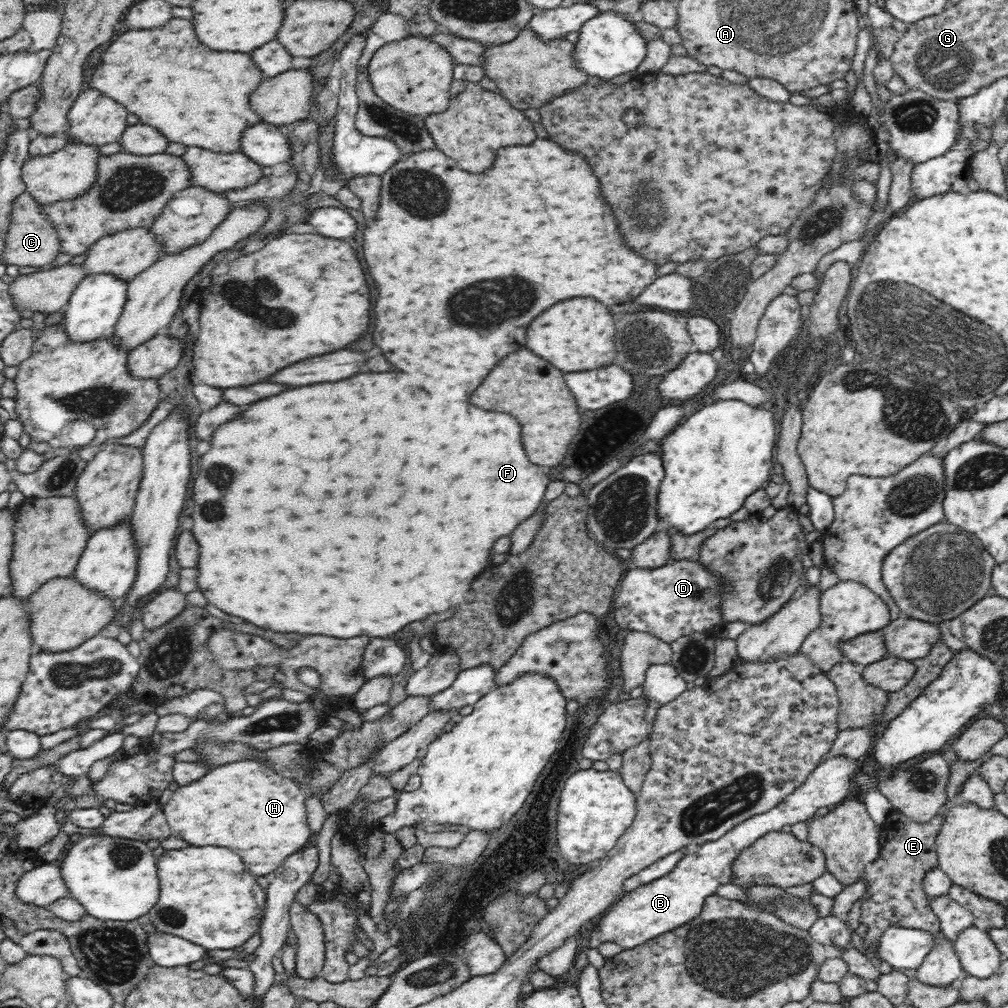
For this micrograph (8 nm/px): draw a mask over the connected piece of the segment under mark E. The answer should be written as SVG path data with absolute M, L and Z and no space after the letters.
M893 810L882 824L886 840L879 857L866 867L864 877L869 882L867 892L870 899L864 900L861 905L861 914L870 917L864 920L868 931L863 943L874 954L878 952L880 938L894 926L924 930L934 935L941 932L939 920L928 904L922 880L930 868L939 866L934 844L942 823L943 812L927 823L917 823Z

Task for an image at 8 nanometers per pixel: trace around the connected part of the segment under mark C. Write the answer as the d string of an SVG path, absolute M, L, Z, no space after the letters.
M23 192L16 197L8 236L6 237L6 251L1 261L6 264L15 264L18 267L45 267L54 264L56 257L62 253L62 244L59 239L61 234L59 234L57 226L51 222L41 206L42 204L28 192Z

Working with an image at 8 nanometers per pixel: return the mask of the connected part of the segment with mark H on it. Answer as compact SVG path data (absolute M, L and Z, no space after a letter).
M254 759L213 767L200 780L181 786L163 812L171 835L192 846L224 846L234 850L256 876L273 873L310 838L304 790Z

